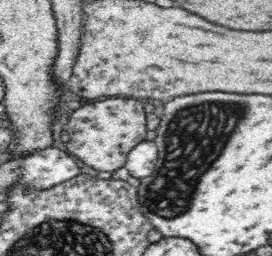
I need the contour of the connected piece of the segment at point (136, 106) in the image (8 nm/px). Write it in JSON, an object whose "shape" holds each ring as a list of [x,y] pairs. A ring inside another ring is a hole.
{"shape":[[[109,97],[104,102],[93,102],[77,108],[68,114],[65,124],[69,135],[69,140],[65,142],[65,153],[95,172],[112,174],[123,168],[129,152],[144,142],[147,136],[144,105],[145,102],[140,99]]]}

